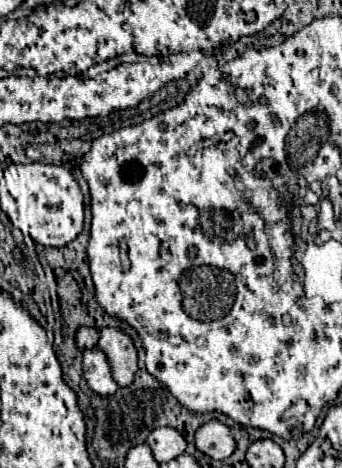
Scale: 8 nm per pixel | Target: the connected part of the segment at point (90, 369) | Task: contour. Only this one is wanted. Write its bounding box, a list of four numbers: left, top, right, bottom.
[83,349,117,397]

